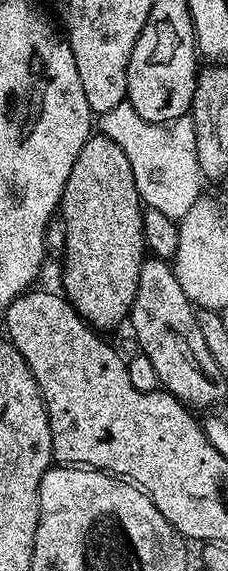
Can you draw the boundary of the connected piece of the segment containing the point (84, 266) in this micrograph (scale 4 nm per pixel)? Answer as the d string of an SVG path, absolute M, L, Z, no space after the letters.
M103 135L89 137L82 147L82 151L78 151L78 159L74 159L74 167L70 170L70 179L66 179L66 187L60 200L58 213L61 218L64 216L64 238L62 238L64 246L62 258L62 264L64 264L64 289L62 288L62 293L76 309L76 314L88 322L93 330L105 331L104 329L112 329L123 317L125 320L131 314L134 295L138 295L138 275L142 271L142 263L146 260L146 246L143 237L144 212L145 210L142 208L142 202L138 195L138 187L134 183L134 171L130 171L130 162L126 160L122 147L118 147L118 143L114 143L114 139Z

